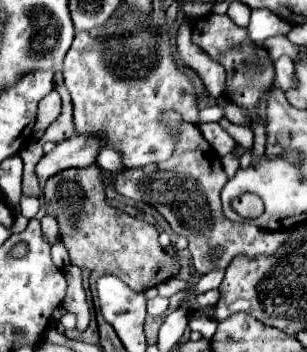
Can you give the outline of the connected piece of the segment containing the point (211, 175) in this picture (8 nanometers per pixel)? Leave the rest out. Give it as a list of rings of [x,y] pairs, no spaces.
[[[177,112],[163,114],[163,124],[169,130],[177,132],[177,142],[175,142],[175,150],[173,150],[171,158],[165,160],[165,162],[159,162],[159,164],[147,164],[147,166],[141,166],[141,168],[125,168],[123,172],[117,172],[117,174],[113,172],[111,180],[115,184],[115,190],[121,192],[129,200],[149,202],[169,222],[169,226],[179,236],[185,236],[187,242],[189,242],[189,252],[193,256],[195,270],[201,272],[201,274],[207,274],[207,272],[217,270],[217,268],[227,268],[229,262],[235,256],[247,256],[247,258],[273,256],[289,240],[289,232],[269,232],[269,230],[261,230],[261,228],[249,226],[249,224],[231,224],[221,212],[221,198],[219,198],[219,194],[221,194],[223,186],[227,184],[227,176],[223,172],[219,154],[203,138],[203,134],[199,132],[197,124],[181,120],[181,116]]]

